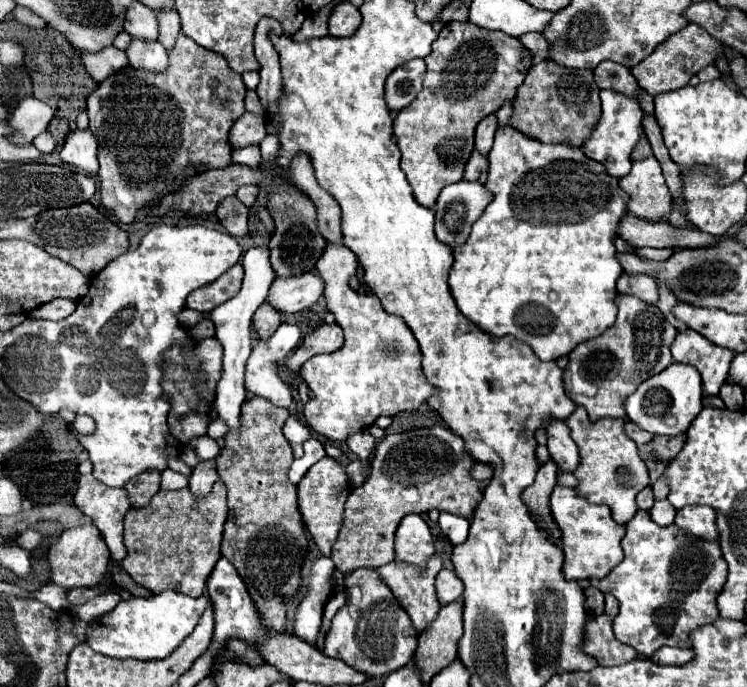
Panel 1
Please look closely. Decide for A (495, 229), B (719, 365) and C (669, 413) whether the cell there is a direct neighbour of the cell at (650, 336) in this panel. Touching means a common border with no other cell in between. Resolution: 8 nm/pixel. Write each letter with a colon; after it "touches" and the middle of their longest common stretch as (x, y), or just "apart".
A: touches (604, 331)
B: touches (670, 347)
C: touches (639, 384)

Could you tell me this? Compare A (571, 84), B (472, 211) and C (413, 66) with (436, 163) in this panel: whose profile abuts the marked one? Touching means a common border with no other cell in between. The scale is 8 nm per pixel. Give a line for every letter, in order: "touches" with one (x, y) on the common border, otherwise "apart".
A: touches (521, 84)
B: touches (442, 189)
C: touches (421, 86)

